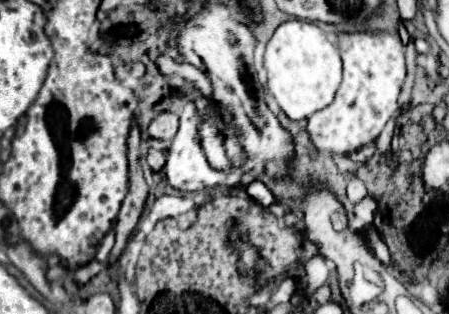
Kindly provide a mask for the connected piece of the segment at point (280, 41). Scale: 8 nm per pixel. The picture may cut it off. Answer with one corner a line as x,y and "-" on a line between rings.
293,19
277,27
265,51
267,85
289,119
307,119
333,101
341,85
341,57
327,35
309,21

